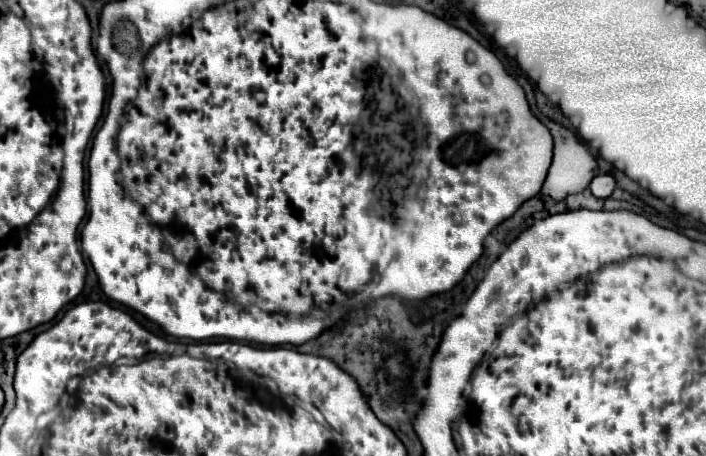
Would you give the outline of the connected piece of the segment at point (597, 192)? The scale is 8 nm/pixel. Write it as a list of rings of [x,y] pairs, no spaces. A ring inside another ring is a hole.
[[[599,174],[591,182],[591,192],[597,198],[609,198],[615,190],[615,178],[611,174]]]

